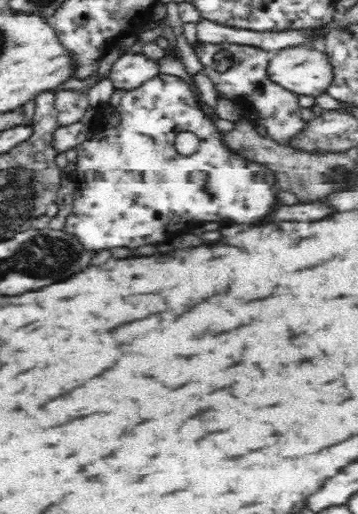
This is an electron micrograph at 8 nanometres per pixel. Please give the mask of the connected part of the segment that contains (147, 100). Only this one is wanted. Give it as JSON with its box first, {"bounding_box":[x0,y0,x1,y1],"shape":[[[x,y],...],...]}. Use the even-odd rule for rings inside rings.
{"bounding_box":[64,73,280,250],"shape":[[[160,73],[158,76],[151,78],[149,81],[143,82],[138,88],[133,90],[118,90],[116,88],[110,96],[110,100],[104,104],[98,110],[98,118],[102,122],[102,132],[98,132],[93,138],[88,138],[84,142],[77,144],[75,150],[78,153],[78,161],[76,163],[77,168],[75,173],[77,174],[77,184],[79,191],[75,193],[76,202],[74,202],[74,208],[72,214],[68,214],[68,218],[65,220],[64,230],[74,234],[80,242],[86,246],[90,246],[92,250],[102,250],[102,248],[116,248],[116,246],[128,246],[128,248],[138,248],[138,246],[144,246],[144,244],[152,244],[152,242],[162,242],[162,236],[166,234],[168,226],[172,224],[186,224],[186,222],[218,222],[218,220],[232,220],[232,222],[244,222],[244,224],[250,224],[250,222],[256,222],[260,218],[264,218],[266,214],[272,214],[274,210],[274,198],[278,198],[278,192],[280,192],[280,186],[276,182],[275,172],[259,164],[253,162],[253,160],[245,158],[238,153],[238,151],[232,150],[229,144],[226,144],[225,134],[220,132],[216,128],[216,124],[207,117],[207,114],[197,105],[197,101],[194,99],[193,91],[190,90],[190,85],[182,78],[172,75]],[[180,132],[194,132],[198,135],[199,145],[198,150],[193,152],[194,154],[184,155],[180,154],[174,146],[174,137]]]}

